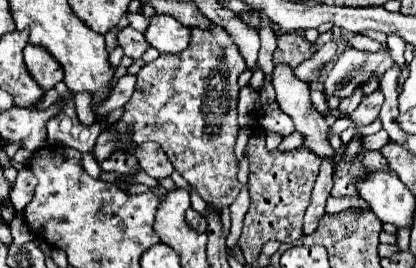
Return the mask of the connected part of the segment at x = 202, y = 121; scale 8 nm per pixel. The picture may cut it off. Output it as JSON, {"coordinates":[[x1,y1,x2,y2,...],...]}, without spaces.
{"coordinates":[[214,26,210,30,190,28,190,44,180,54,160,54,156,60,146,64,136,74,136,90,130,102,124,106,124,114,118,122,114,122,108,130,102,130,94,148,94,156,98,162,110,158,118,138,132,140,132,142,158,142,174,168,196,188,196,192,210,204,214,210,222,210,232,204,240,192,238,174,238,160,234,156,234,142,238,136,238,76,246,70,242,62,242,54,238,54,238,46,222,26]]}

